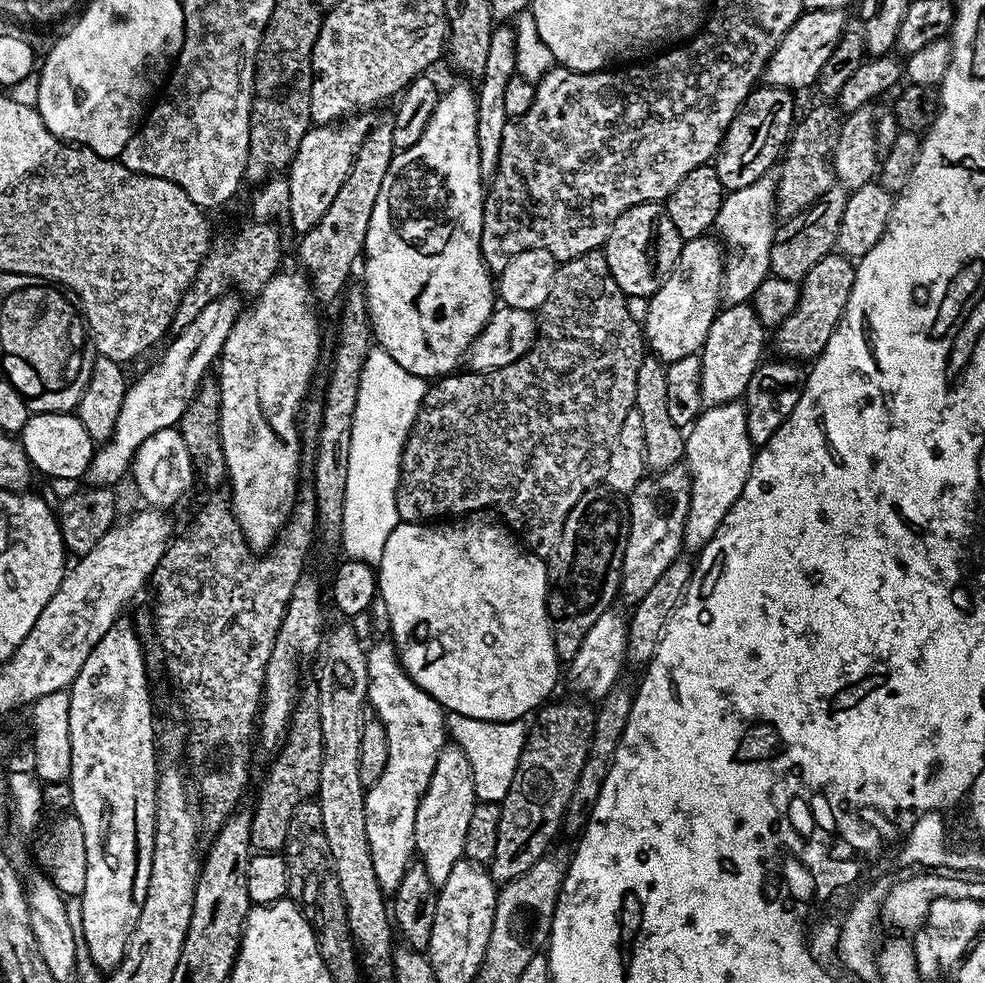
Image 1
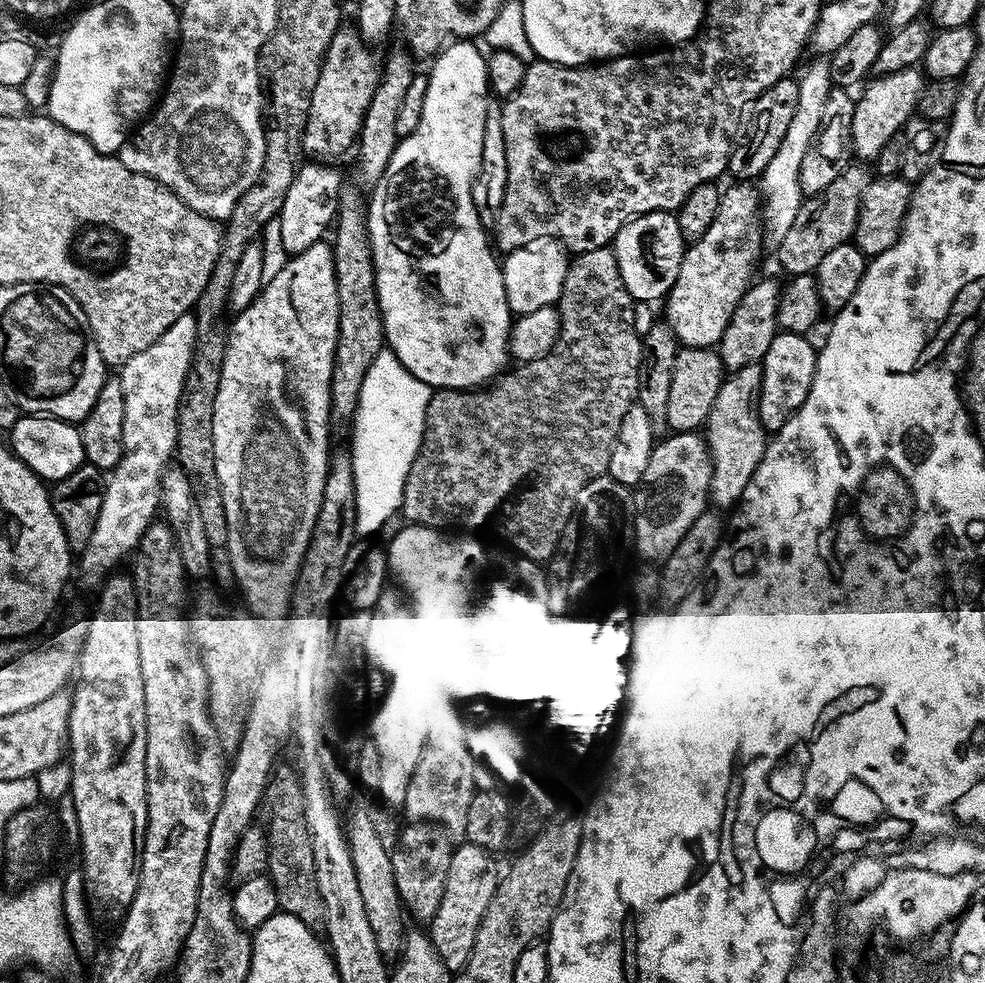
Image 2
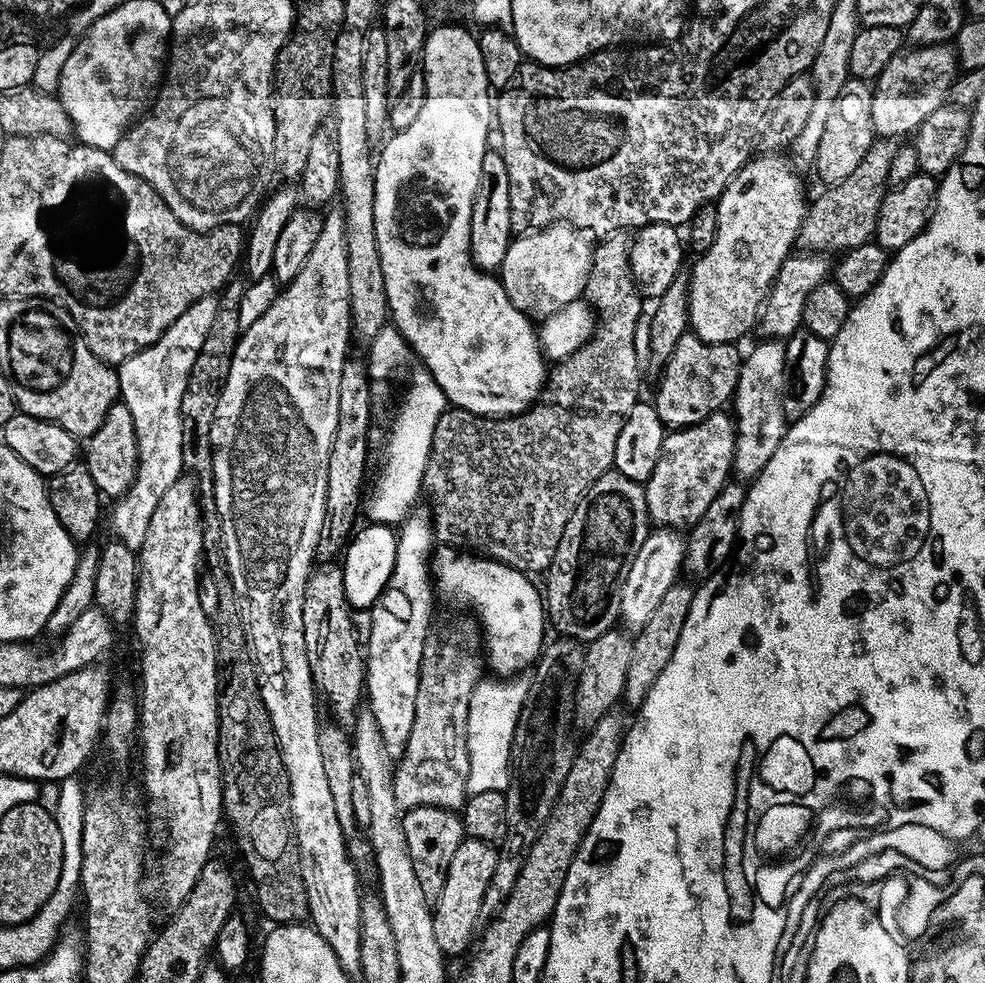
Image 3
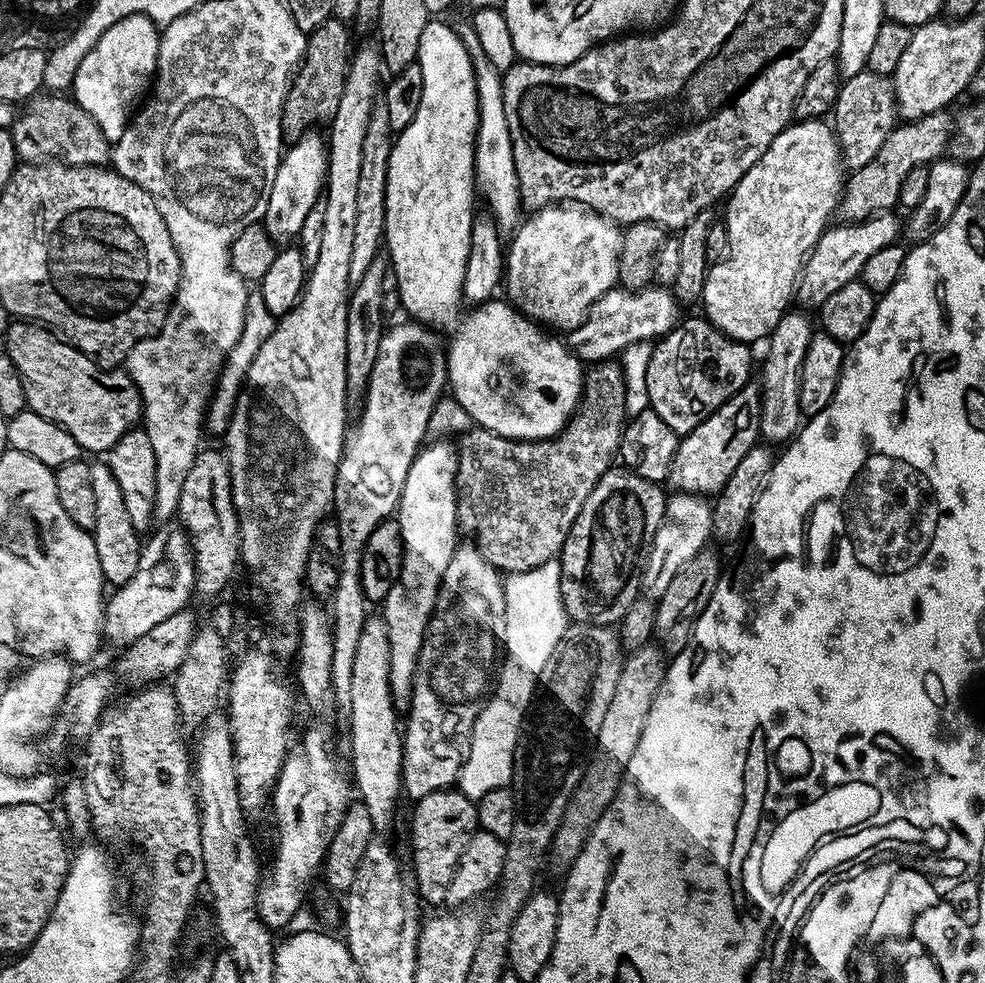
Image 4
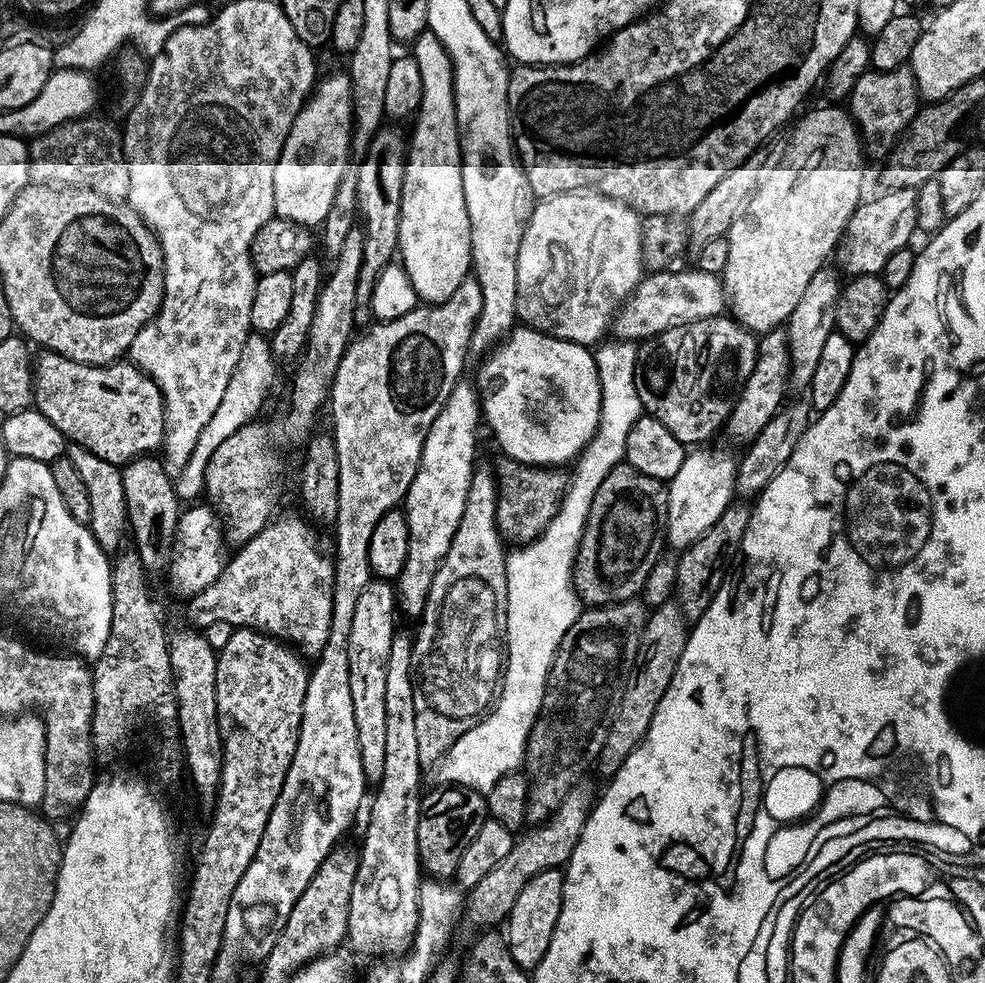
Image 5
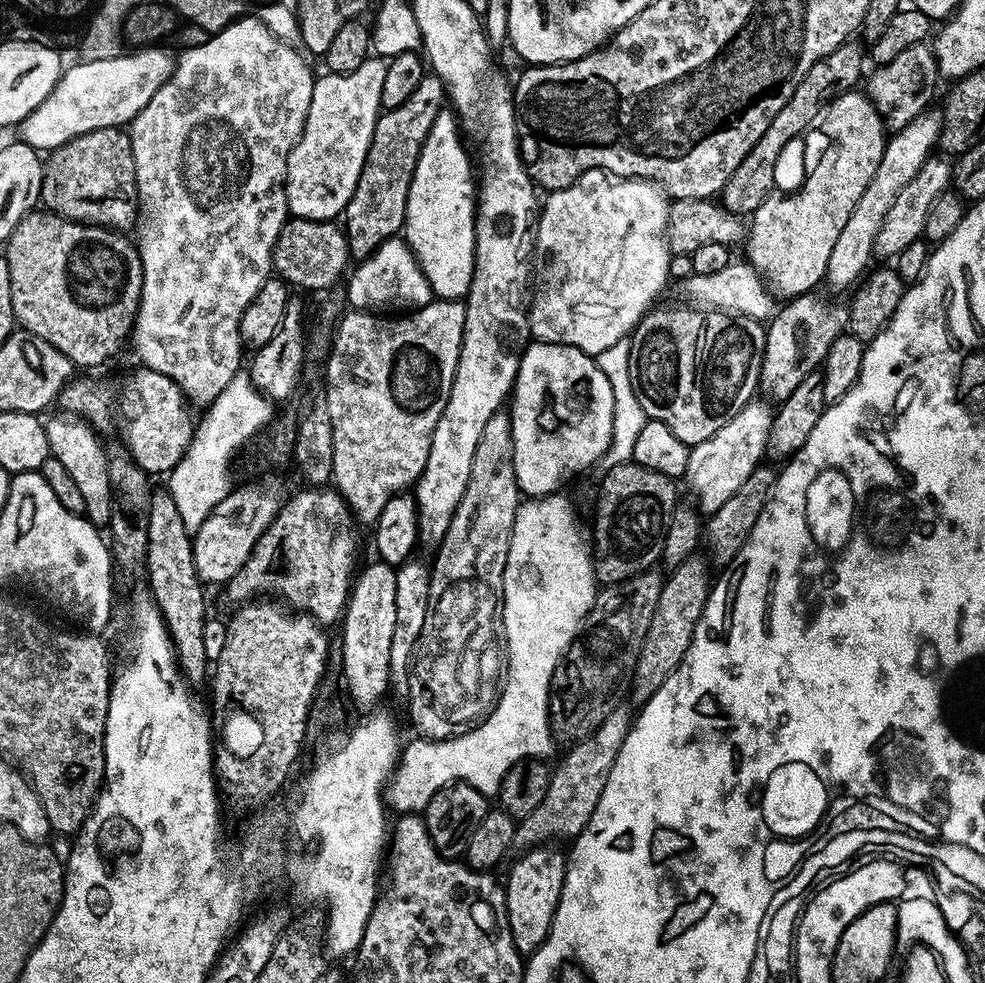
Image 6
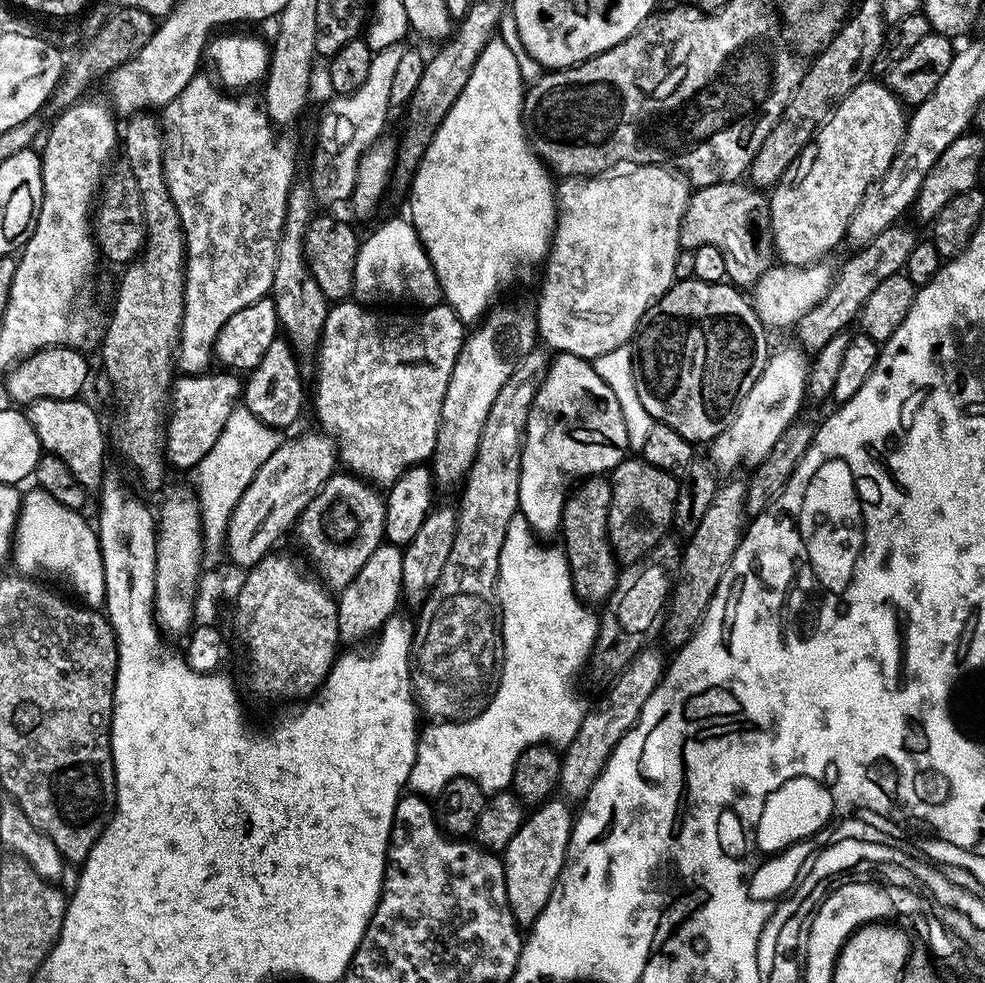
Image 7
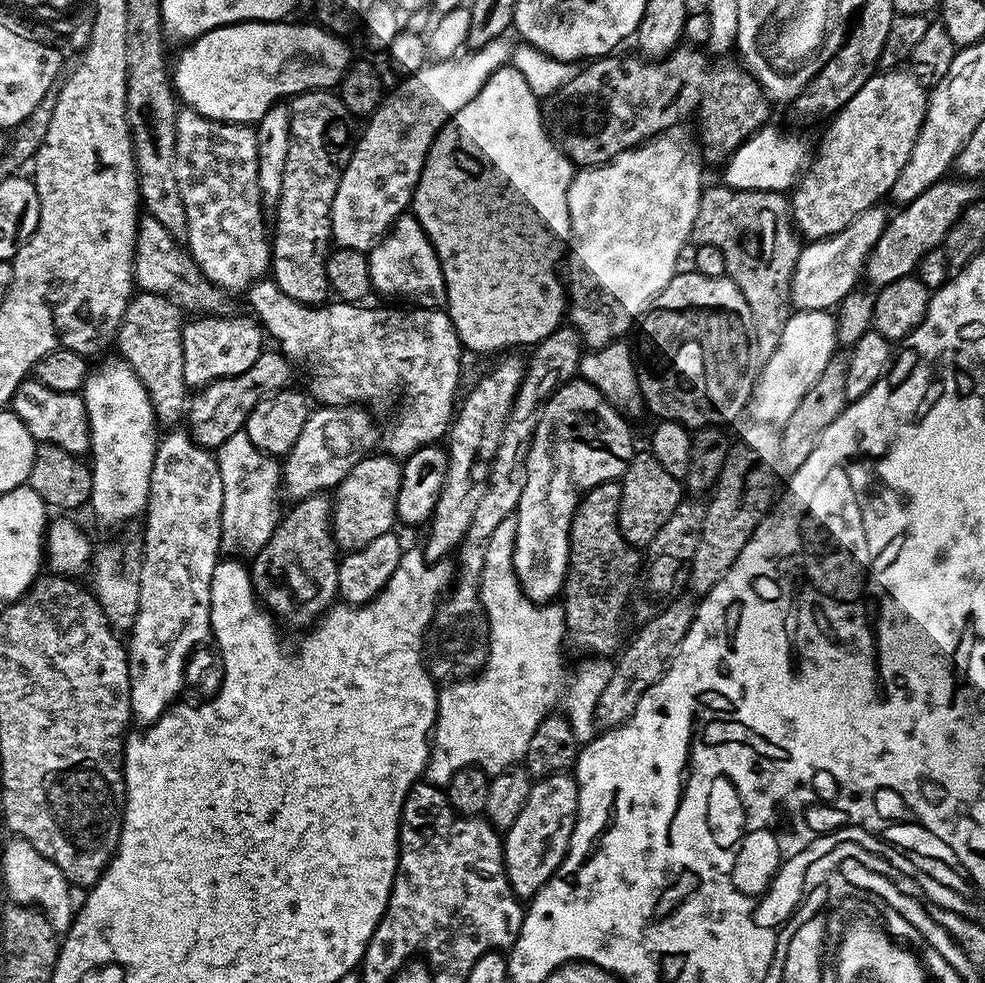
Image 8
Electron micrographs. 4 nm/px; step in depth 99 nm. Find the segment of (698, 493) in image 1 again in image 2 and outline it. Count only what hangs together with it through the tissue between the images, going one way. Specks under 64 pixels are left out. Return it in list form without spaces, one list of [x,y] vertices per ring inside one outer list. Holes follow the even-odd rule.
[[[751,364],[735,369],[725,379],[722,390],[708,415],[706,439],[712,452],[712,494],[711,503],[717,509],[731,509],[746,490],[754,470],[764,457],[764,448],[769,437],[764,436],[766,425],[760,419],[758,401],[760,388],[764,385],[764,370],[760,364]]]

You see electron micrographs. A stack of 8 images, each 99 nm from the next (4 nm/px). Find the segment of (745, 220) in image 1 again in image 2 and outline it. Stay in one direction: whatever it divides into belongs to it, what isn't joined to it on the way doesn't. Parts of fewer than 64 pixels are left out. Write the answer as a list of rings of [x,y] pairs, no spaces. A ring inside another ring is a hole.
[[[816,58],[813,61],[813,64],[805,70],[804,77],[799,77],[798,80],[798,110],[794,110],[790,127],[786,129],[778,150],[774,150],[774,158],[770,158],[770,166],[766,166],[764,175],[758,180],[759,187],[766,197],[762,204],[762,232],[767,243],[769,240],[769,245],[772,246],[780,244],[782,238],[786,238],[786,230],[794,226],[794,218],[798,214],[804,196],[800,185],[802,160],[817,143],[820,129],[824,127],[826,98],[834,87],[831,63],[824,58]]]

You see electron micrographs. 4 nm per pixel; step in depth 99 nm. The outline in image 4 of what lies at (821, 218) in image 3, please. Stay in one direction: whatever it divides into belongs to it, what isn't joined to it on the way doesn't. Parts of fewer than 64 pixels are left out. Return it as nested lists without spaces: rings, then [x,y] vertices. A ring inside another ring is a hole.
[[[948,110],[897,123],[886,142],[882,142],[878,154],[874,154],[866,166],[855,169],[845,179],[838,209],[838,216],[841,216],[839,219],[845,224],[860,224],[880,212],[893,211],[900,203],[900,191],[906,174],[910,174],[914,166],[931,165],[933,160],[941,159],[947,153],[953,123],[953,113]]]

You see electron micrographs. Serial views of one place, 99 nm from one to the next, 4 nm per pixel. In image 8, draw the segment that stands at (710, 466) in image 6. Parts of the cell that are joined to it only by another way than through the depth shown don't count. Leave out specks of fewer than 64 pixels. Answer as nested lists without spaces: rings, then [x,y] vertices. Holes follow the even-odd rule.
[[[793,311],[778,338],[778,346],[763,361],[756,386],[752,391],[750,412],[762,424],[783,426],[786,418],[794,414],[798,402],[802,402],[806,390],[818,382],[818,374],[826,370],[826,362],[837,355],[836,317],[831,311]]]

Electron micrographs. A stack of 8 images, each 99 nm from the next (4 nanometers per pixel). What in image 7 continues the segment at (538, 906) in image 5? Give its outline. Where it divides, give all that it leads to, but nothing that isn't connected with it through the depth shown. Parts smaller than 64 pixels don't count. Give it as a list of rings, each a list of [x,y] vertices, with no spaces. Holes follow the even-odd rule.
[[[549,798],[537,804],[527,813],[524,825],[510,838],[510,846],[502,854],[504,877],[506,878],[506,898],[517,924],[531,926],[546,910],[550,894],[560,883],[560,872],[568,853],[568,843],[572,837],[574,812],[563,799]]]

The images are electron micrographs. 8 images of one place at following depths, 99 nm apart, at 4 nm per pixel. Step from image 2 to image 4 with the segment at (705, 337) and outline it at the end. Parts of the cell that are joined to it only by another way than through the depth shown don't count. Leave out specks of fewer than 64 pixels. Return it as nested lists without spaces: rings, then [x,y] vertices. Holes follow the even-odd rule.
[[[796,120],[789,123],[788,127],[783,128],[774,138],[774,142],[770,142],[770,146],[766,150],[766,154],[762,154],[762,158],[758,158],[758,162],[754,162],[754,166],[750,166],[750,170],[746,170],[744,177],[736,183],[730,195],[727,197],[728,204],[728,220],[726,219],[726,227],[728,229],[728,257],[724,268],[724,324],[722,330],[726,335],[732,337],[733,340],[739,340],[749,346],[755,345],[755,340],[763,341],[771,336],[774,326],[778,326],[778,322],[784,317],[784,313],[789,311],[792,300],[792,291],[798,288],[798,277],[803,269],[805,259],[812,255],[812,248],[818,241],[820,235],[829,227],[828,219],[834,216],[834,213],[840,207],[840,197],[844,191],[844,181],[846,179],[845,169],[842,167],[842,157],[840,155],[840,144],[836,140],[836,133],[831,123],[819,120]]]

